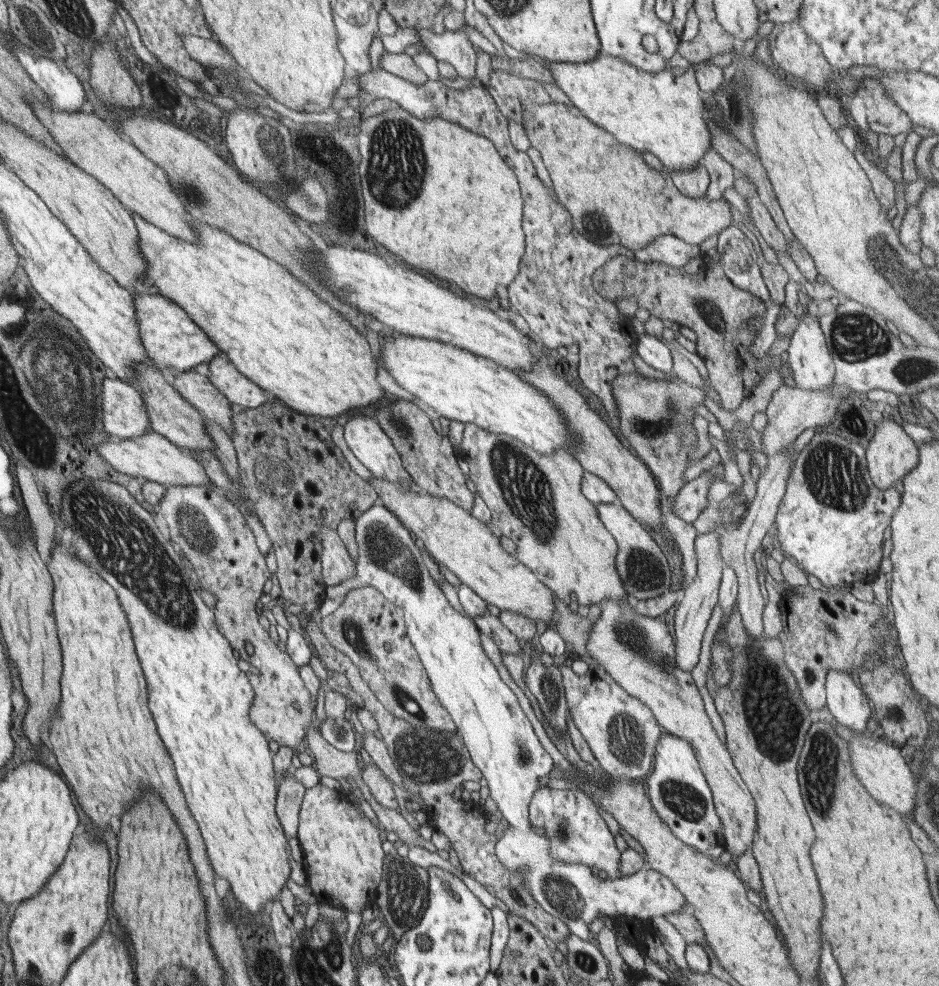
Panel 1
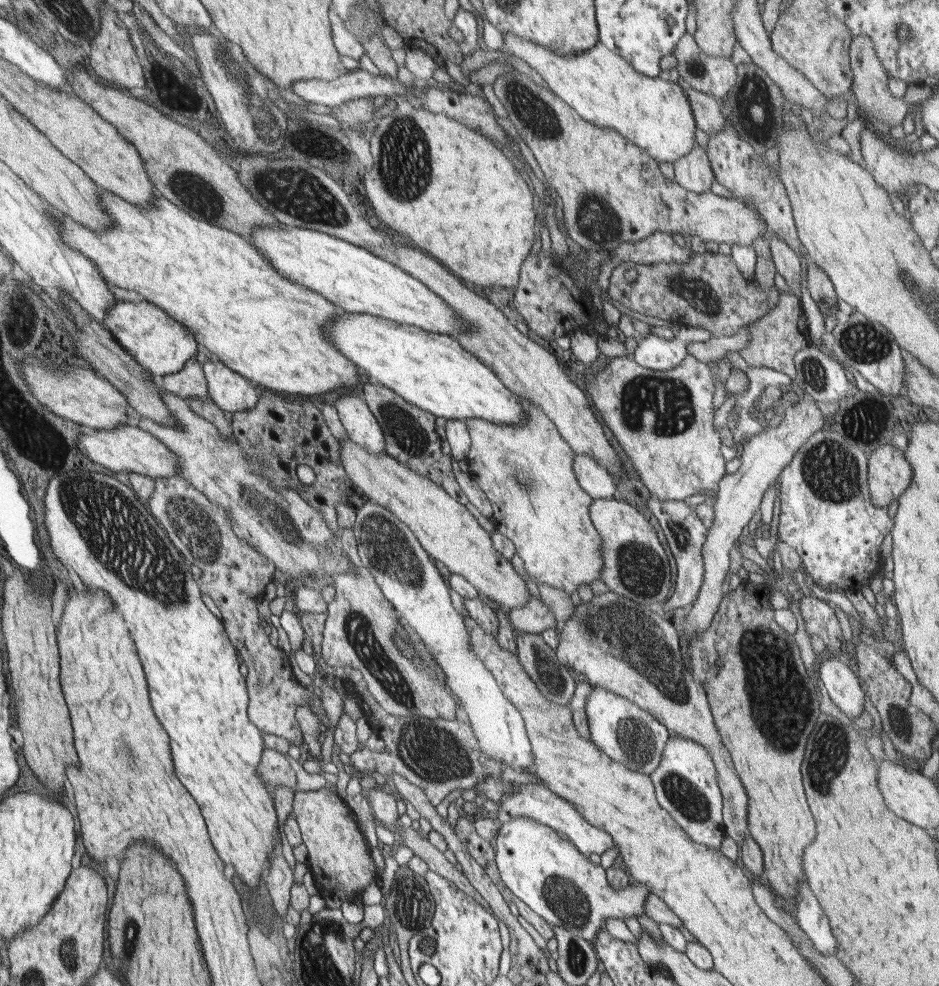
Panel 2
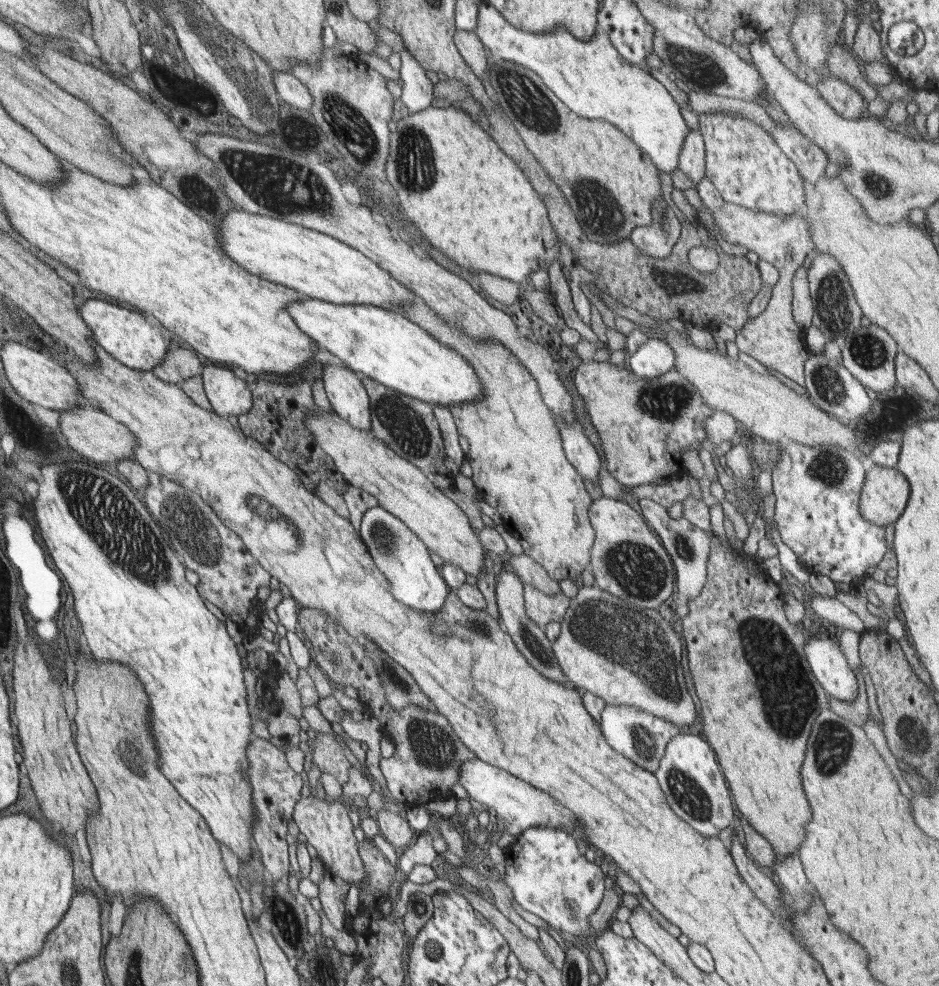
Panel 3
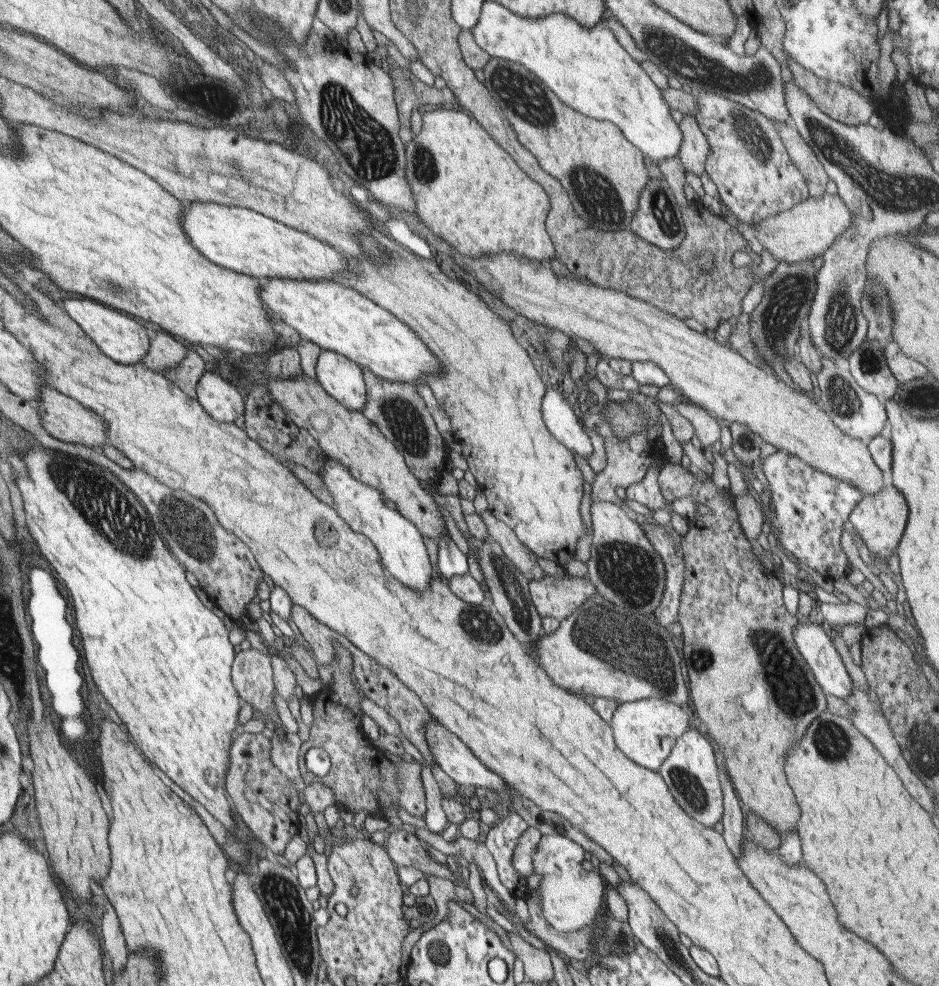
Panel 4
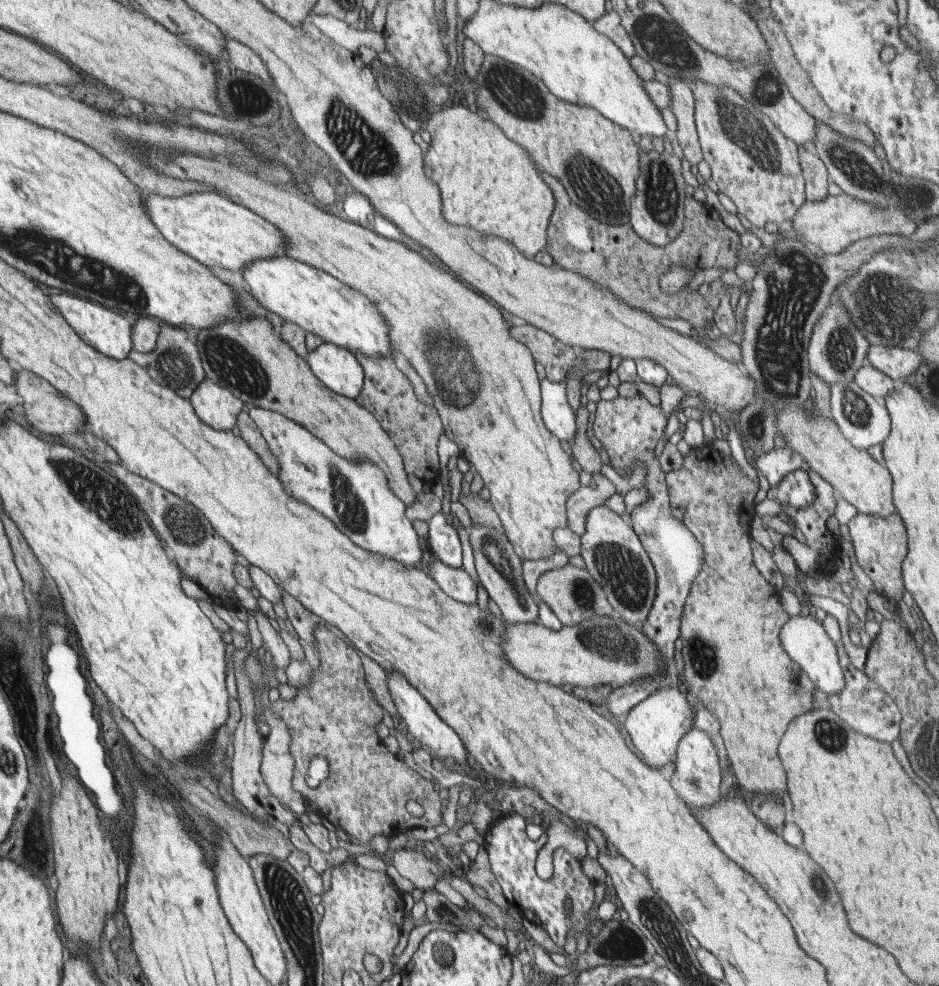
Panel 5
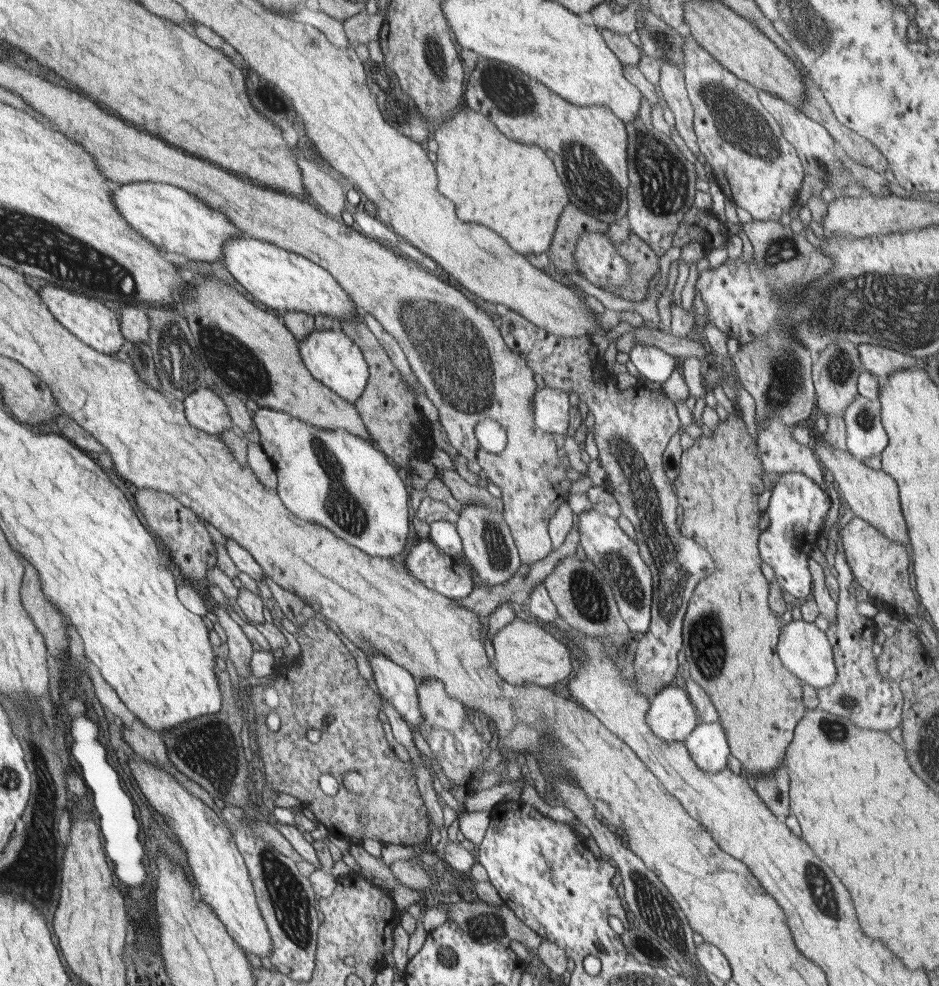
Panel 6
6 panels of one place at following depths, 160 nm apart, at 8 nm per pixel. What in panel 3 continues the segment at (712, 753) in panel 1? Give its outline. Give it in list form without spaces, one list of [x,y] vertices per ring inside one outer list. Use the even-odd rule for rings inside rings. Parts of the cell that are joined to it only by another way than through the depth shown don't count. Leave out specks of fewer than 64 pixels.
[[[583,587],[570,600],[570,606],[561,623],[561,632],[551,643],[567,685],[584,688],[596,694],[608,705],[632,705],[658,718],[668,719],[680,728],[689,728],[696,720],[696,704],[690,696],[684,672],[680,665],[680,638],[670,624],[658,614],[657,609],[644,609],[630,605],[599,587]]]

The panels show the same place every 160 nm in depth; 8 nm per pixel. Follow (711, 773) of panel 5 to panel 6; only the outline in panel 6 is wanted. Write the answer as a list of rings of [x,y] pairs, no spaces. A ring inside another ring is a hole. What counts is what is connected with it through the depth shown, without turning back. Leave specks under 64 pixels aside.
[[[719,721],[700,722],[684,741],[700,770],[715,773],[728,765],[731,750]]]

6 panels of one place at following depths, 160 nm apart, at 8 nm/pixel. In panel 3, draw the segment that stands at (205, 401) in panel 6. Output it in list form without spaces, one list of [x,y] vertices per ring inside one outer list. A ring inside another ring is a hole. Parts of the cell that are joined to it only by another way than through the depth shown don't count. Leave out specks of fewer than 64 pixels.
[[[206,366],[200,376],[203,389],[216,414],[221,417],[240,416],[250,410],[254,398],[246,387],[246,381],[236,377],[231,370]]]

